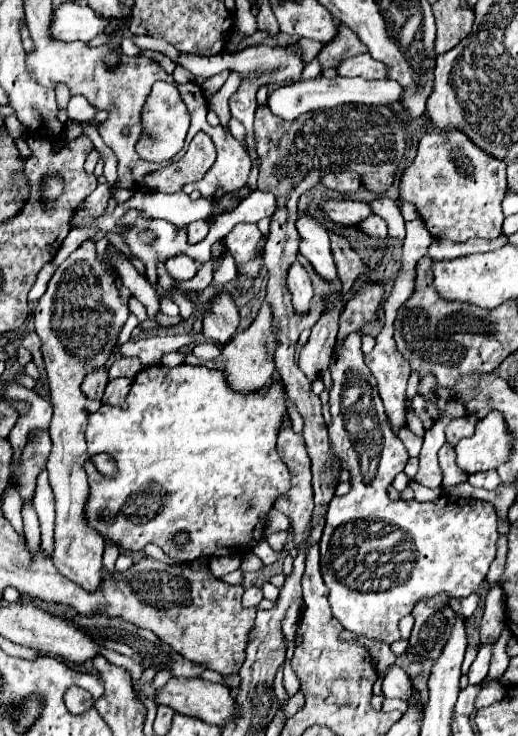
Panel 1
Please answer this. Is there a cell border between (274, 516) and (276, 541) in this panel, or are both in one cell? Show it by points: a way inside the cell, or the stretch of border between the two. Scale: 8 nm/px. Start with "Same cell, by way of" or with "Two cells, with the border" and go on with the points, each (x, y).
Two cells, with the border (265, 538), (267, 538), (270, 534), (274, 532), (290, 530)

